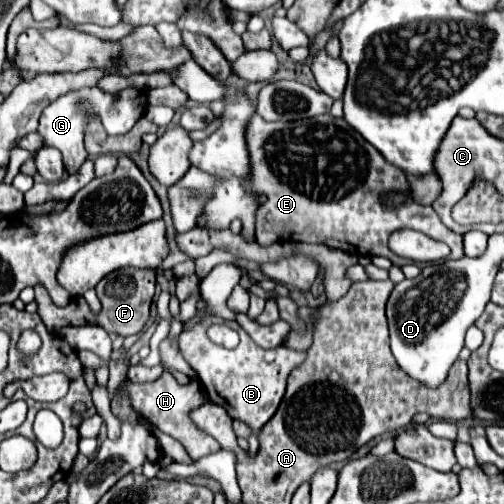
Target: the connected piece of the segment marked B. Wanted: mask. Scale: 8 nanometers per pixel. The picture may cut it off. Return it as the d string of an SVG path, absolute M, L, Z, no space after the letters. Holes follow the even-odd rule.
M210 317L206 321L198 323L194 329L184 331L180 335L180 349L182 349L184 359L198 373L198 377L200 377L200 381L208 393L208 399L212 403L222 405L230 417L244 421L256 433L276 413L276 409L284 397L286 379L288 379L290 371L294 367L298 367L306 357L306 353L286 349L284 345L280 345L274 351L264 351L262 347L258 347L250 339L250 335L236 321L222 321L218 317ZM214 323L224 323L224 325L232 327L234 331L238 331L240 333L240 345L230 351L230 349L224 349L224 347L212 343L208 339L206 331Z

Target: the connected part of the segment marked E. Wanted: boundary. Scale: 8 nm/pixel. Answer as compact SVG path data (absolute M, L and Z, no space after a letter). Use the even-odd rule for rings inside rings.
M326 113L326 115L320 115L320 117L312 117L312 119L300 119L298 123L296 123L296 121L290 121L290 123L274 121L274 123L270 123L270 121L264 121L262 117L256 115L254 121L250 121L250 133L246 133L246 139L248 139L248 145L250 145L250 161L252 161L252 183L254 183L254 189L260 187L260 191L264 191L262 195L266 195L266 203L264 203L264 205L258 209L258 213L256 213L256 241L258 241L258 245L268 247L268 245L280 243L280 241L322 243L322 245L328 245L328 247L334 247L334 249L342 249L342 251L352 253L352 255L358 255L358 257L384 255L384 257L388 257L394 265L404 267L404 265L410 263L410 261L406 261L406 259L402 259L400 255L396 255L394 251L390 251L388 239L390 239L390 235L392 235L394 231L408 227L408 229L416 229L416 231L420 231L420 233L424 233L424 235L428 235L428 237L432 237L432 239L436 239L436 241L444 241L444 243L450 247L450 251L452 251L452 253L450 253L450 259L460 259L460 257L464 257L464 253L462 253L462 235L458 235L458 233L446 229L446 225L442 225L442 221L440 221L439 216L431 206L423 206L416 203L416 201L412 199L412 195L410 195L410 183L408 183L406 175L404 175L400 169L394 169L394 165L386 165L386 159L378 153L378 149L374 149L368 141L362 141L362 135L356 133L356 129L352 129L344 119L336 119L336 117L332 117L332 115ZM390 191L404 193L406 199L404 199L402 203L398 203L398 205L388 207L386 201L384 201L384 197L386 197Z

